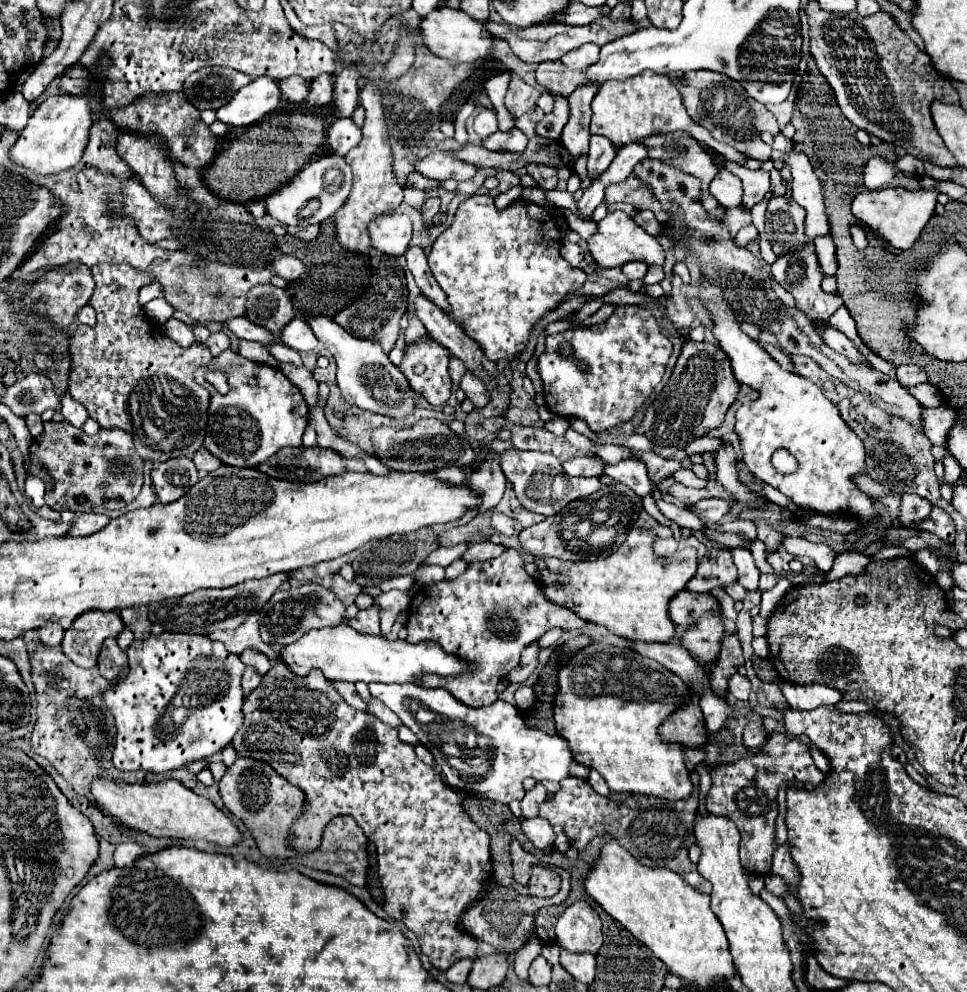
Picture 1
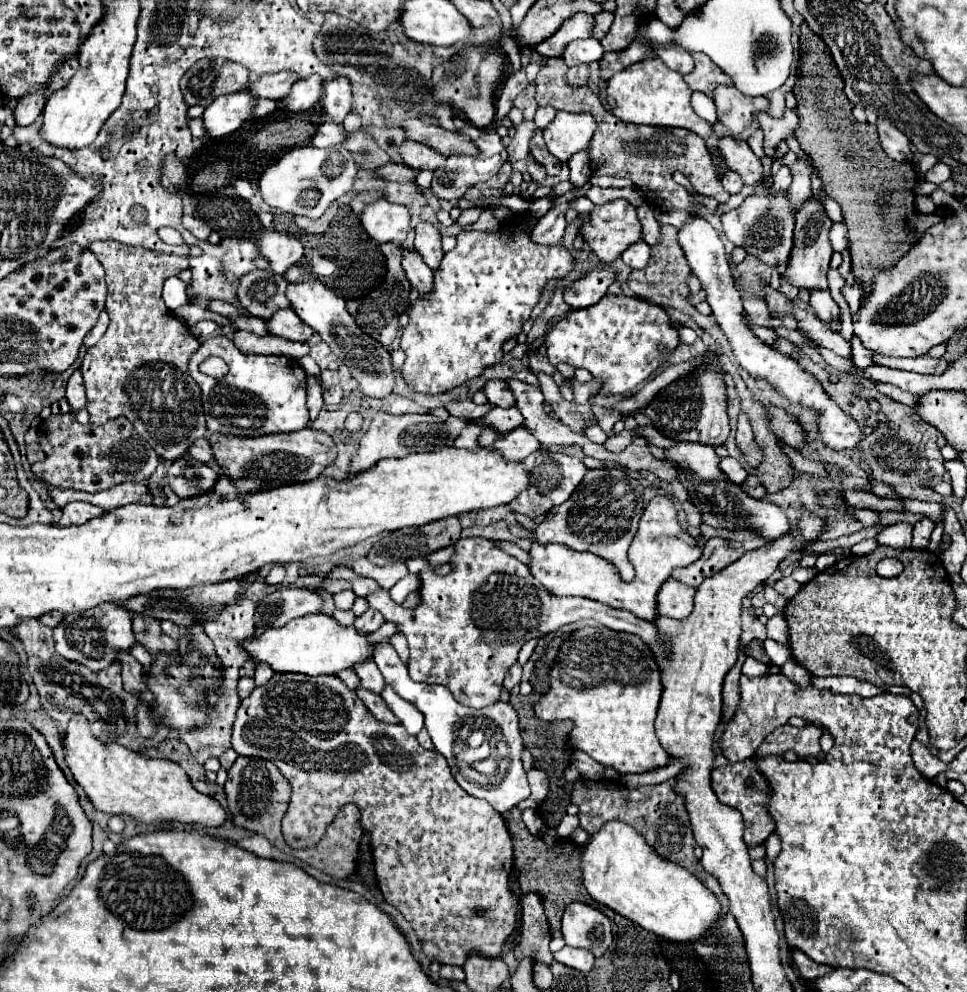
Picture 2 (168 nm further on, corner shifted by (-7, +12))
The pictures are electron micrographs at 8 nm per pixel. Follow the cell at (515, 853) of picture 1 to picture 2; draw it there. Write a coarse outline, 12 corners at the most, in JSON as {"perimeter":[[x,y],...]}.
{"perimeter":[[537,894],[521,898],[515,958],[551,966],[549,922]]}

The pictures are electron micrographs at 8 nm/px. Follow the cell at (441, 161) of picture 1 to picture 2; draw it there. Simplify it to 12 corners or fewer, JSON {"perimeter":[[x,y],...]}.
{"perimeter":[[413,140],[399,148],[403,164],[415,170],[437,170],[441,154]]}

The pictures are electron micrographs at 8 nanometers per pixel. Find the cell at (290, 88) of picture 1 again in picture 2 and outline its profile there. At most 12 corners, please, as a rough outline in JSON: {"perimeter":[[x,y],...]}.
{"perimeter":[[287,70],[249,82],[249,94],[281,100],[297,80]]}

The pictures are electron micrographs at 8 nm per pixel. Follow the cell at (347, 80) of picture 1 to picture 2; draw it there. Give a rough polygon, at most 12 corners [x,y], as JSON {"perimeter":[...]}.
{"perimeter":[[335,78],[325,86],[321,106],[331,122],[351,110],[351,84]]}

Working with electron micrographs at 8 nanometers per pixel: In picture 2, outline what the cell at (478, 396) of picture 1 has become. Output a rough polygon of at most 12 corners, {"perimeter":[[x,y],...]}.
{"perimeter":[[503,380],[487,382],[483,392],[499,408],[515,406],[513,392]]}

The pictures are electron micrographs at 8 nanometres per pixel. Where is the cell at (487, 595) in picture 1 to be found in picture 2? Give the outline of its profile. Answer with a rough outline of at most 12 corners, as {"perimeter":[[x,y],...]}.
{"perimeter":[[487,538],[421,576],[413,610],[367,596],[409,642],[409,676],[495,704],[527,640],[627,610],[547,592]]}

